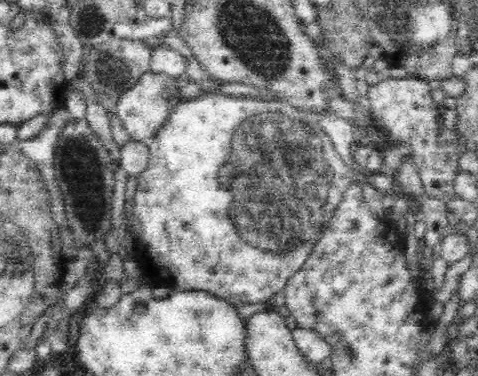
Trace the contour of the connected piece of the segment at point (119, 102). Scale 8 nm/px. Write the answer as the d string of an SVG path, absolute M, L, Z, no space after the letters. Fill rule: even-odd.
M149 71L141 73L133 85L129 85L127 89L123 89L121 93L113 97L116 101L115 114L121 120L123 129L127 131L130 140L147 142L154 136L167 118L168 110L179 101L175 96L176 86L173 78Z

